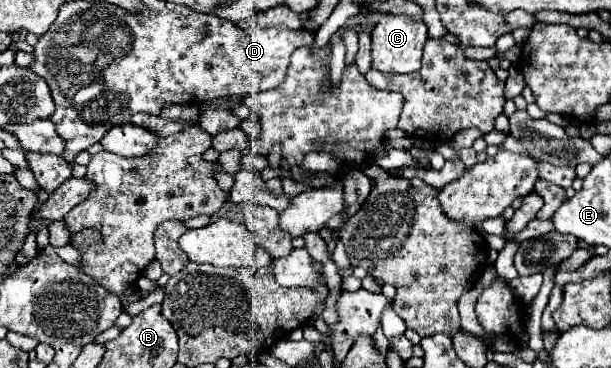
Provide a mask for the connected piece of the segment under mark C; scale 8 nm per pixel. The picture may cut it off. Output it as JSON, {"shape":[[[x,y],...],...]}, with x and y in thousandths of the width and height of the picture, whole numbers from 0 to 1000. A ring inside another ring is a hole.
{"shape":[[[622,43],[622,60],[609,82],[609,185],[622,196],[678,196],[687,185],[691,125],[700,109],[700,76],[691,54],[668,43]]]}

